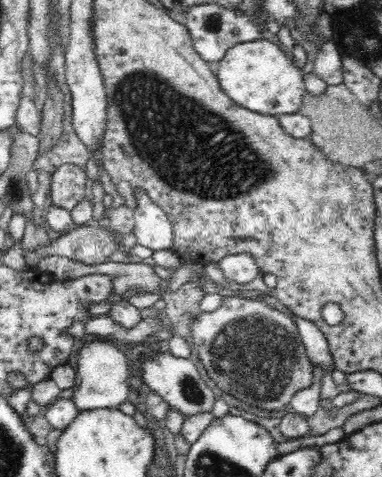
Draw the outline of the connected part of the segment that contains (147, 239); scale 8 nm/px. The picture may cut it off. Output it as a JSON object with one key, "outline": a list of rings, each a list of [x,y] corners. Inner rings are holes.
{"outline":[[[141,196],[134,208],[134,235],[137,244],[155,250],[173,248],[173,223],[166,212],[147,196]]]}

